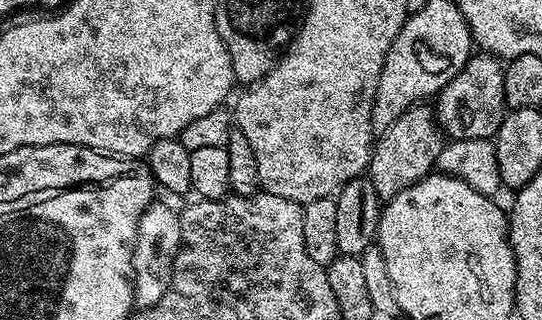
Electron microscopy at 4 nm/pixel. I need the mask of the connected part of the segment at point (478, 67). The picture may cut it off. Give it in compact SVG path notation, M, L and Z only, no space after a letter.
M472 54L467 59L467 65L437 93L433 111L444 137L452 140L464 140L465 138L491 140L494 137L505 115L504 67L504 61L500 60L498 56Z

